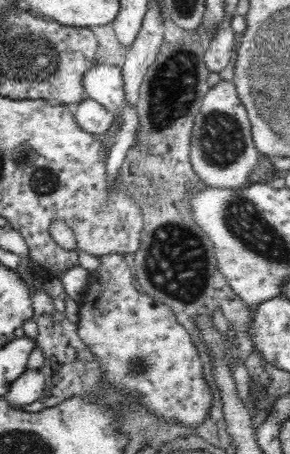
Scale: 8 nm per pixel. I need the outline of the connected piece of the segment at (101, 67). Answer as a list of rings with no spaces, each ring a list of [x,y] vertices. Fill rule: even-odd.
[[[97,62],[83,75],[83,91],[88,98],[95,99],[113,116],[124,121],[125,107],[123,71],[118,65]]]

